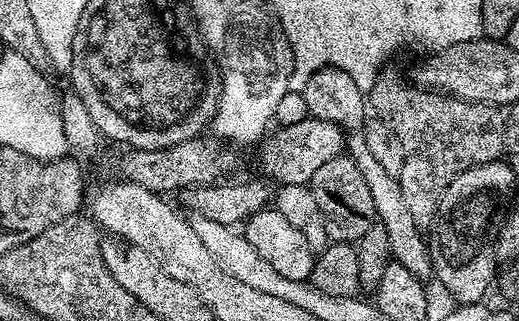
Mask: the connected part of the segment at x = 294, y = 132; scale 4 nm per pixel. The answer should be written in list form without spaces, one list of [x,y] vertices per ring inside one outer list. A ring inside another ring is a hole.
[[[309,117],[297,125],[279,127],[276,132],[276,135],[268,134],[258,150],[260,149],[259,167],[264,171],[260,172],[279,185],[310,184],[313,173],[317,173],[317,169],[321,169],[325,161],[333,161],[333,157],[345,147],[344,128],[334,127],[329,121],[320,119]]]

